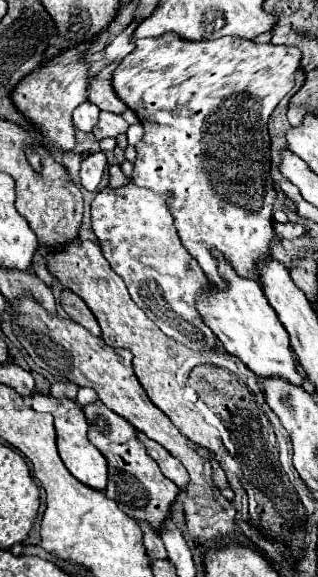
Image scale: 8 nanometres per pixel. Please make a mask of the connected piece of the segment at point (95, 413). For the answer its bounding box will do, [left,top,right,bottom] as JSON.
[84,400,178,530]

